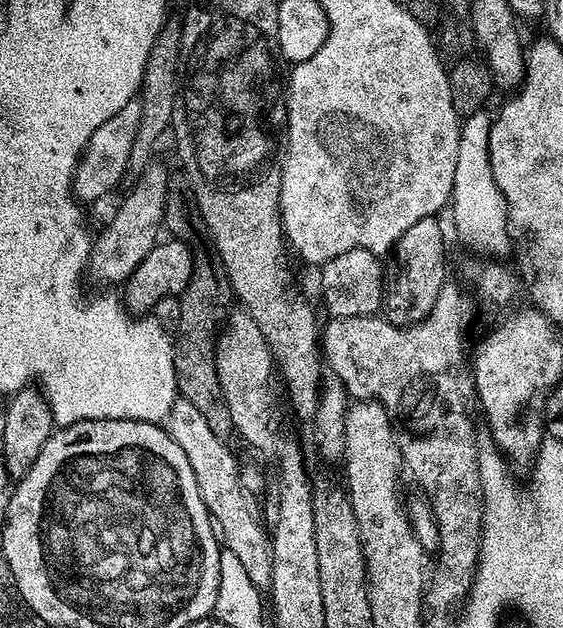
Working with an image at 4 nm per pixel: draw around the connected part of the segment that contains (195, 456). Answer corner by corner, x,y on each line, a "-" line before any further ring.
175,399
170,415
164,421
164,427
170,437
184,450
188,463
192,465
192,474
196,474
196,486
200,486
200,498
204,498
204,506
224,541
236,558
244,565
248,578
259,590
270,587
272,574
272,554
270,553
271,533
262,525
262,512
258,509
259,497
246,486
243,469
238,469
238,460
227,441
208,426
208,418
200,414
200,410
190,400

